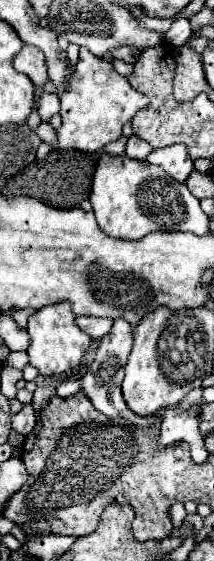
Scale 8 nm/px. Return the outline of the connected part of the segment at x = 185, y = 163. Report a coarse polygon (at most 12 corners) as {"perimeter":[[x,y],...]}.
{"perimeter":[[184,145],[154,149],[146,157],[180,183],[194,171]]}

